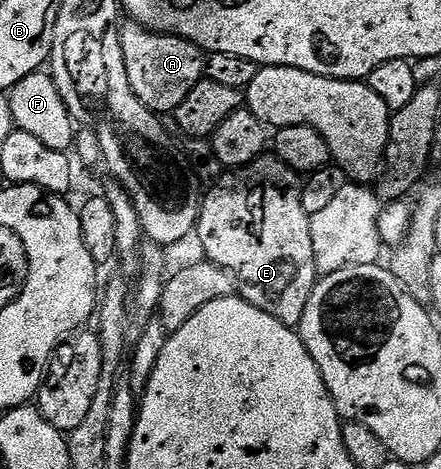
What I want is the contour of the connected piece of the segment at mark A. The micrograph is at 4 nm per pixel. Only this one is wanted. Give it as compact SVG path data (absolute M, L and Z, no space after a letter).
M126 21L121 24L120 34L124 49L124 65L128 69L128 81L149 111L166 117L175 111L192 93L192 89L204 77L204 51L197 43L178 35L167 35L139 23Z

